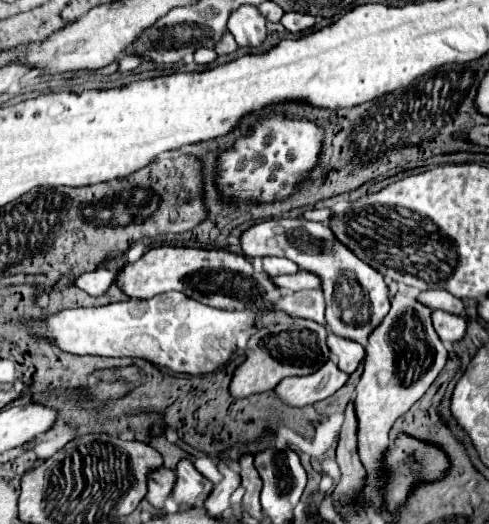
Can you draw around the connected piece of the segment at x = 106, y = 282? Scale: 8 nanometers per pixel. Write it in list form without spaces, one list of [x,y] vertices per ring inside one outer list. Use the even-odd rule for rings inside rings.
[[[96,268],[92,272],[84,272],[74,278],[74,286],[88,292],[90,296],[100,296],[104,294],[112,284],[114,284],[116,274],[106,270],[106,268]]]

